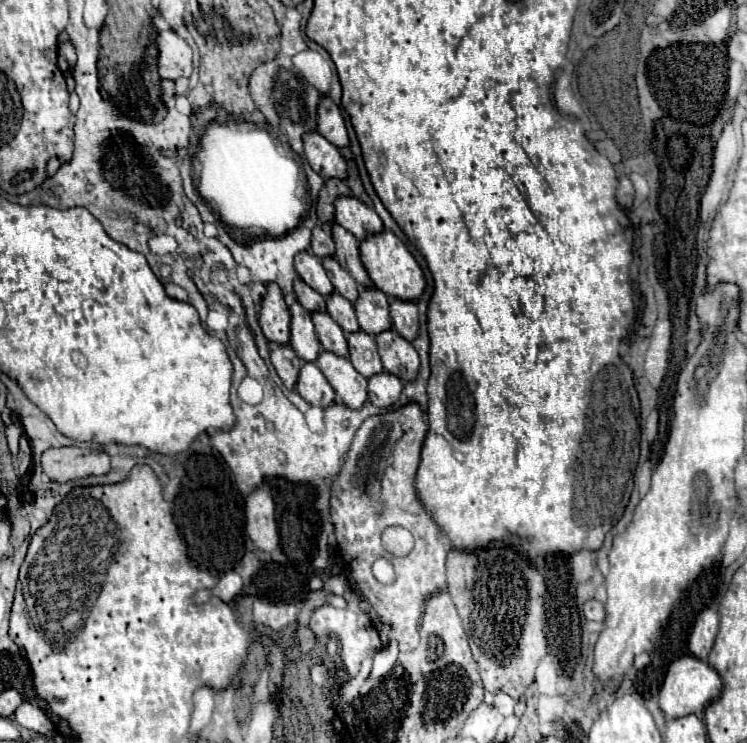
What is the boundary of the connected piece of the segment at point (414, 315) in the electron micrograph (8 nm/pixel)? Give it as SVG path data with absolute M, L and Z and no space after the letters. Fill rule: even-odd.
M393 299L389 303L389 311L391 311L391 321L393 321L395 331L401 337L405 337L407 341L413 341L417 337L417 329L419 329L417 305L413 301Z

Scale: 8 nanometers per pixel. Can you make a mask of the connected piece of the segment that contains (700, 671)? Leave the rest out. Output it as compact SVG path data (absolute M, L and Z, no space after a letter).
M683 655L683 657L675 659L667 669L665 681L663 681L661 691L659 691L661 709L667 717L683 717L689 713L701 715L705 705L711 703L711 699L715 701L721 695L721 687L723 687L721 677L713 667L709 667L705 661L701 661L693 655Z

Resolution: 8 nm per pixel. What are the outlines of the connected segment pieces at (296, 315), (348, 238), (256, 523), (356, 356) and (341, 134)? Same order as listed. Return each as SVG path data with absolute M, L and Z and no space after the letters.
M295 301L291 307L291 339L289 345L295 349L295 353L303 361L315 361L319 355L319 339L315 335L315 327L311 323L309 311L301 309L301 305Z
M331 221L331 235L335 241L335 259L339 265L349 271L349 275L363 287L371 287L371 279L359 257L359 241L337 221Z
M253 491L245 503L247 535L259 551L271 553L279 547L279 533L275 523L275 503L267 493Z
M361 329L353 331L347 335L347 345L349 345L349 359L363 377L371 377L371 375L377 375L383 371L373 335L369 335Z
M323 95L317 107L317 131L337 147L347 147L349 137L339 107L329 95Z

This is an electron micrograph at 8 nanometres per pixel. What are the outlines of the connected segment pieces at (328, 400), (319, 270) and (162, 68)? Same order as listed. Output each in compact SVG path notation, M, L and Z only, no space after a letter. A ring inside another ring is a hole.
M303 363L295 389L299 395L309 403L317 407L327 407L335 401L335 391L329 385L329 381L323 377L319 367L315 363Z
M311 251L297 253L297 257L295 257L295 271L309 287L313 287L323 297L333 293L333 285L331 285L329 277L327 277L327 273L325 273L325 269L321 265L321 259L315 257Z
M157 29L157 69L161 79L189 77L193 71L193 53L191 47L177 37L173 31Z

